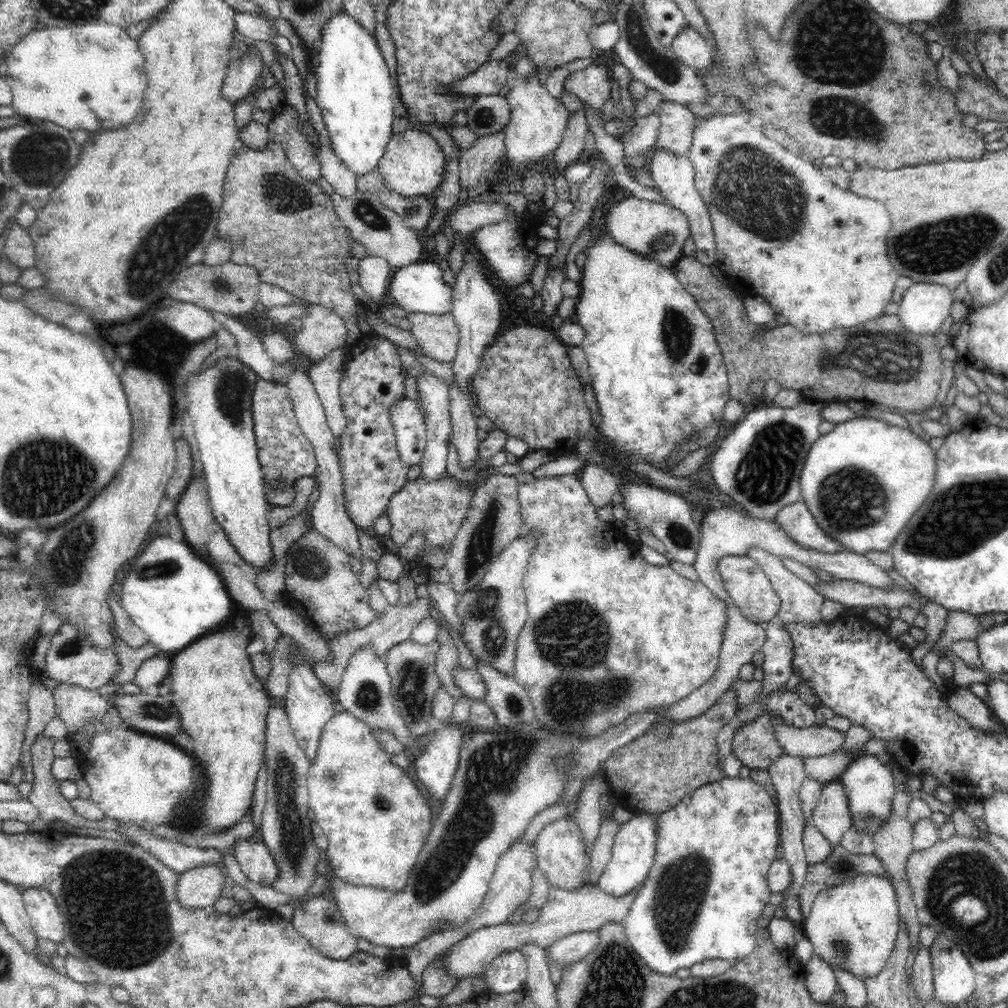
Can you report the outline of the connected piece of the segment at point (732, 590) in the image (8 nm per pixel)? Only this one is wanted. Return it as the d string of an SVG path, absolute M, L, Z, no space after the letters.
M726 556L717 565L720 576L733 603L740 609L742 616L750 622L765 625L777 615L780 608L780 597L772 588L770 579L766 576L766 568L758 565L754 560L746 556Z

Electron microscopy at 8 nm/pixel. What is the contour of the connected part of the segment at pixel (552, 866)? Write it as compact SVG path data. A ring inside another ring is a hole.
M563 817L546 825L538 834L535 845L536 866L544 873L549 884L564 891L574 891L589 884L590 856L573 817Z

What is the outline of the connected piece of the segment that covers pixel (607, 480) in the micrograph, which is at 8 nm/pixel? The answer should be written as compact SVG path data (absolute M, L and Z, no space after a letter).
M586 461L585 468L580 470L578 477L590 501L598 508L608 505L612 494L619 491L618 477L605 470L601 462Z

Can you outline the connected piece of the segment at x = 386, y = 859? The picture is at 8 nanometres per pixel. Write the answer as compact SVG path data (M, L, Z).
M344 711L342 714L332 716L325 724L319 742L318 752L307 772L307 789L309 790L309 810L311 816L320 825L320 828L324 831L328 839L327 855L335 876L354 886L368 886L372 888L383 888L390 892L402 892L404 886L406 886L406 880L408 880L410 870L414 868L418 854L420 854L422 846L426 844L428 834L432 830L432 803L430 803L431 800L428 797L424 797L422 790L414 783L414 779L408 776L403 768L392 763L390 755L380 747L371 728L364 721L358 720L350 712Z

